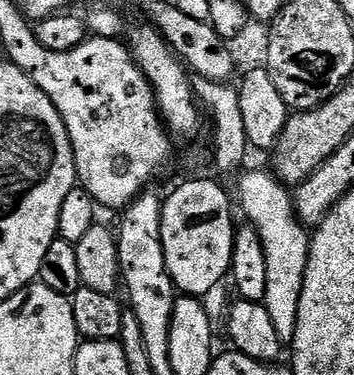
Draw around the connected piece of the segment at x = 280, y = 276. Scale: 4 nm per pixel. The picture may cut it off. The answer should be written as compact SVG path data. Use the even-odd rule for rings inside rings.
M242 171L241 176L237 180L237 196L235 192L235 200L241 203L241 208L245 211L245 220L248 221L252 228L258 232L259 238L262 240L263 244L263 253L264 257L267 260L267 286L266 286L266 296L264 298L265 309L267 310L267 314L271 314L271 323L274 324L275 330L279 333L279 338L281 339L282 345L289 346L292 345L293 335L295 334L295 322L297 321L297 315L299 314L299 294L303 292L303 278L307 274L307 258L309 257L309 242L311 239L310 233L307 231L307 228L304 224L302 224L298 217L297 212L294 208L294 197L291 195L290 189L285 187L281 182L274 176L271 175L268 171L265 172L245 172Z

